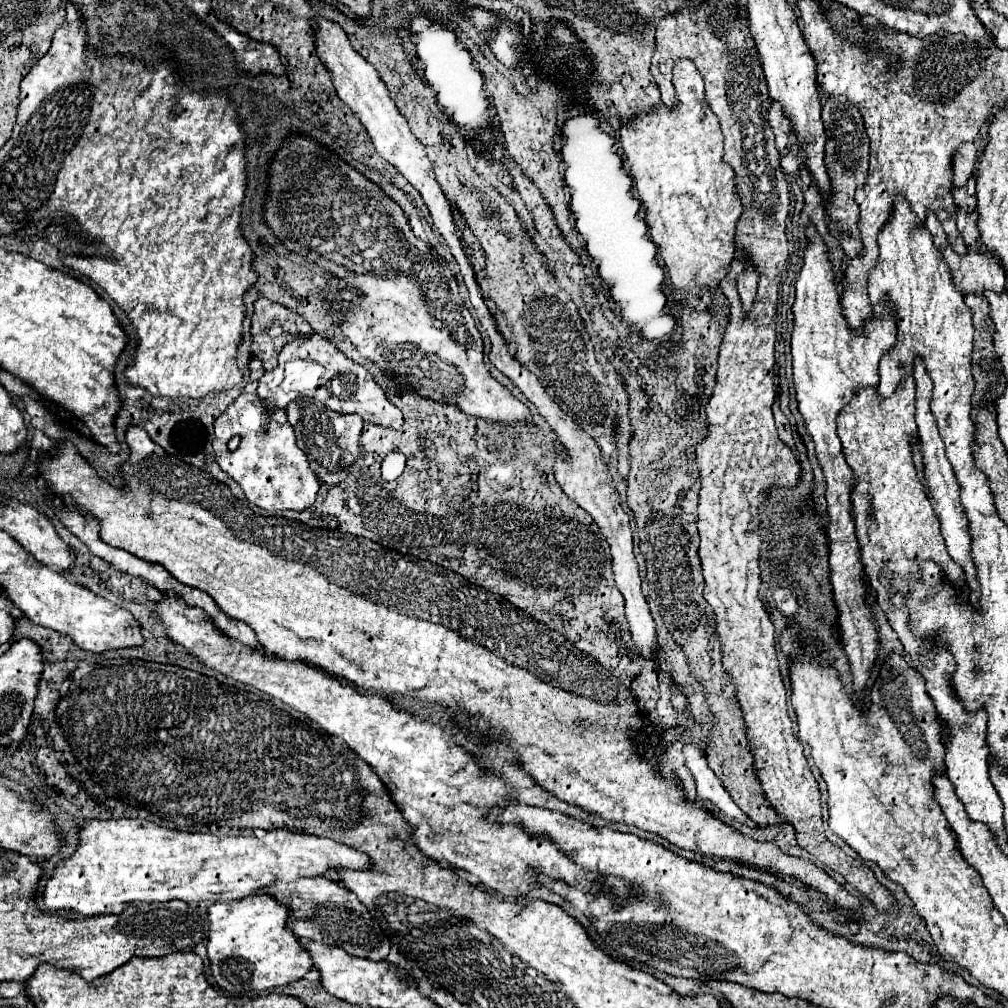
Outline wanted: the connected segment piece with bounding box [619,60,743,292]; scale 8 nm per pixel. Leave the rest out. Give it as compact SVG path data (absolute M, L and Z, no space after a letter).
M679 60L675 70L673 70L673 86L677 90L677 98L679 98L679 108L677 110L667 110L665 106L659 106L657 110L653 110L651 114L641 114L637 116L635 120L629 120L623 128L621 128L621 148L623 148L623 156L625 156L625 162L629 166L629 176L633 178L637 190L639 190L639 202L641 202L641 208L643 208L643 220L649 228L649 234L651 234L651 240L657 244L657 250L659 254L663 256L665 260L665 270L673 282L675 288L683 290L683 292L689 292L693 288L705 288L709 292L717 290L721 286L721 280L727 278L729 270L731 270L731 264L735 262L739 248L735 246L735 228L737 228L737 220L741 216L741 202L739 202L739 196L733 188L733 170L723 162L723 134L719 130L719 122L715 120L715 114L711 112L711 108L707 106L705 102L705 96L703 96L703 78L701 74L695 70L695 66L687 60Z

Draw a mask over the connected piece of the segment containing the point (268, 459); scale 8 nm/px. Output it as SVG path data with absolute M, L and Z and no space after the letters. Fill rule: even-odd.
M257 358L249 362L249 382L239 398L215 420L213 450L217 464L243 488L245 498L261 510L305 510L309 508L319 492L319 478L309 468L305 452L295 442L295 430L291 428L285 410L275 410L273 416L263 410L257 396L257 380L263 376L263 366ZM241 436L243 442L235 452L227 448L227 440Z

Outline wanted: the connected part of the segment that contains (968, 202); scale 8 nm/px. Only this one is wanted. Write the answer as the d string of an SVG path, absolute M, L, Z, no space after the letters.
M971 178L971 182L965 188L955 188L953 190L953 198L955 198L955 204L963 212L971 214L973 212L971 206L975 206L975 178Z

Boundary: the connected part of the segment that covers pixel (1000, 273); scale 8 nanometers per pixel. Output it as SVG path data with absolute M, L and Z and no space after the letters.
M927 214L925 226L927 226L927 230L929 230L931 236L933 236L935 248L943 254L943 260L945 260L945 264L947 264L949 270L951 270L953 284L955 284L955 288L957 288L961 294L979 294L979 296L983 296L987 290L999 292L999 294L1005 290L1005 282L1007 282L1005 270L1003 270L1003 266L999 266L999 262L995 262L995 258L991 258L991 254L981 252L979 248L969 248L965 256L955 254L955 252L951 250L951 246L947 244L947 236L945 236L941 224L937 222L935 214Z

